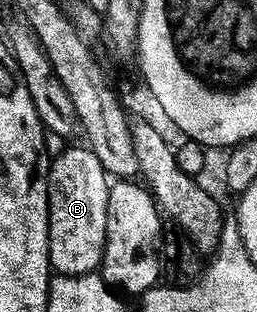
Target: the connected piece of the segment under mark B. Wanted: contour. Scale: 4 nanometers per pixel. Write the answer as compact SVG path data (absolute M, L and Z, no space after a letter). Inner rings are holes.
M86 146L67 148L50 161L47 170L47 217L49 262L60 276L84 276L103 263L107 233L109 177Z

